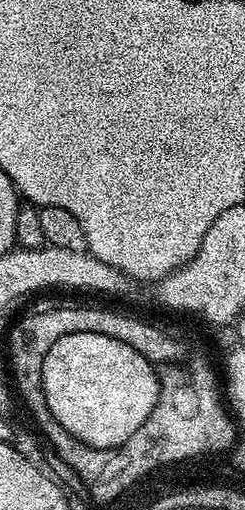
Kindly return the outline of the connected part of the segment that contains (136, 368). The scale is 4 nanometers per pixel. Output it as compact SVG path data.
M77 332L60 338L60 342L53 344L52 350L48 350L48 358L44 358L42 388L52 418L56 418L56 422L60 422L60 426L64 426L64 430L68 430L68 434L72 434L77 443L89 449L112 449L120 447L121 444L126 444L128 438L132 438L132 434L136 434L136 430L140 430L140 426L144 426L148 414L152 414L152 410L159 400L159 373L156 371L155 365L151 364L148 358L144 358L144 354L139 349L130 344L120 342L104 332Z

